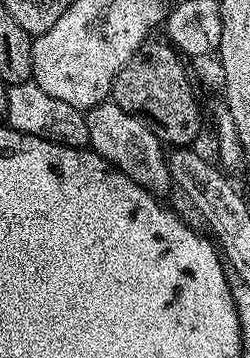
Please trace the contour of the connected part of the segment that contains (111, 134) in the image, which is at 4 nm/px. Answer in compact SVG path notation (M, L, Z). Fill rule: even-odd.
M105 102L87 109L86 115L91 151L97 152L103 160L109 160L117 170L149 192L164 194L167 188L173 187L165 145L153 134L145 120L122 110L122 106L115 102Z

